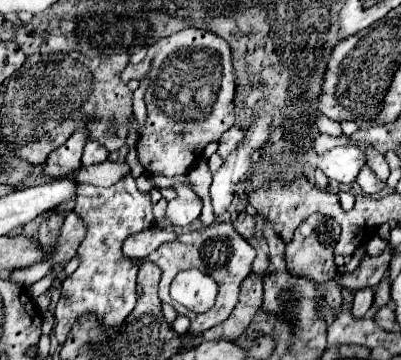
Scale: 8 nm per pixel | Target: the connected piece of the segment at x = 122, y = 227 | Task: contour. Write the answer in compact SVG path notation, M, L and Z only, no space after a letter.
M130 173L112 187L94 187L80 183L76 189L74 211L86 223L86 237L78 249L78 257L82 257L82 263L62 283L62 295L56 305L54 335L60 343L66 341L74 321L86 311L98 313L98 319L106 327L120 325L126 315L130 315L136 305L136 275L140 263L138 259L130 259L122 253L122 243L130 235L154 227L150 195L138 191L136 181Z

